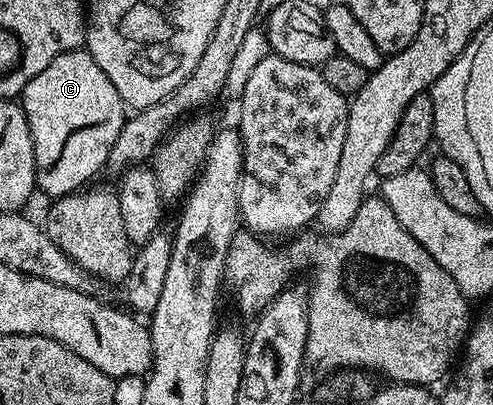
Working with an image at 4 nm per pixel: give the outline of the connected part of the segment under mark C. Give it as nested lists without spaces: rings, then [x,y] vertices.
[[[87,50],[62,53],[42,69],[24,87],[22,96],[24,116],[28,119],[28,128],[32,134],[34,157],[36,158],[36,185],[41,192],[59,197],[71,195],[91,184],[100,170],[105,170],[110,149],[114,141],[118,141],[118,133],[122,133],[122,125],[126,118],[126,104],[114,89],[114,84],[102,69],[98,69],[98,61],[88,54]]]

